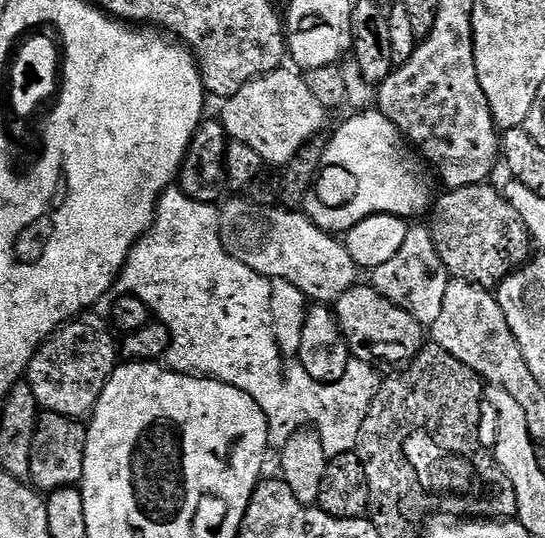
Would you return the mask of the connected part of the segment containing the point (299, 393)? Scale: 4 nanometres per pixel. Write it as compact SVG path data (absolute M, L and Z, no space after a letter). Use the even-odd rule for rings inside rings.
M171 187L162 192L154 224L132 247L122 274L114 283L115 296L140 299L151 314L168 327L170 346L164 358L165 368L171 373L184 373L222 381L244 392L260 407L266 417L266 427L271 438L284 443L302 428L313 427L321 440L327 458L353 452L359 441L360 427L367 417L375 395L381 385L381 376L369 362L353 360L344 378L332 384L305 383L297 385L286 378L282 370L284 354L278 350L274 329L270 326L270 282L252 267L244 267L240 259L228 255L218 234L217 204L196 203L184 195L181 187Z

